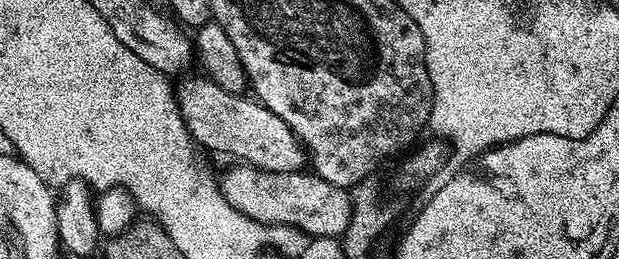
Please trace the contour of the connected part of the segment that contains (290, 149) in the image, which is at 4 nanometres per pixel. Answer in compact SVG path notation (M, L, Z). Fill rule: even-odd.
M204 75L196 76L182 78L175 92L177 106L188 131L200 148L231 155L234 160L266 173L296 173L302 170L307 155L283 119L255 99L225 91Z

